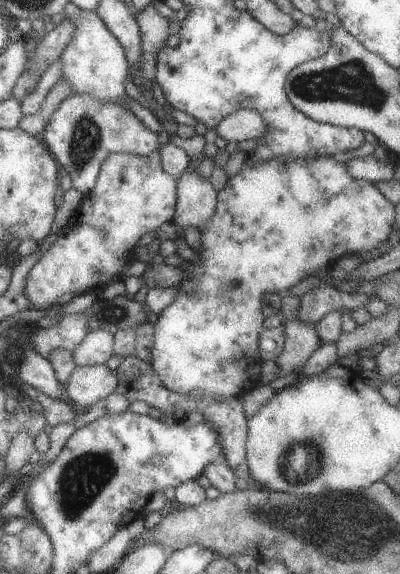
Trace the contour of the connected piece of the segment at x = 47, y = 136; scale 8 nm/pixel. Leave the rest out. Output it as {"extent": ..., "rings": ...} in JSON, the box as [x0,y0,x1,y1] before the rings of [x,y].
{"extent":[40,94,165,195],"rings":[[[71,94],[66,100],[62,100],[50,116],[48,124],[44,126],[40,138],[59,163],[62,173],[72,179],[72,188],[79,190],[83,195],[92,190],[108,156],[120,152],[148,156],[160,149],[165,140],[164,135],[146,128],[132,112],[126,112],[118,104],[92,100],[90,94]]]}

